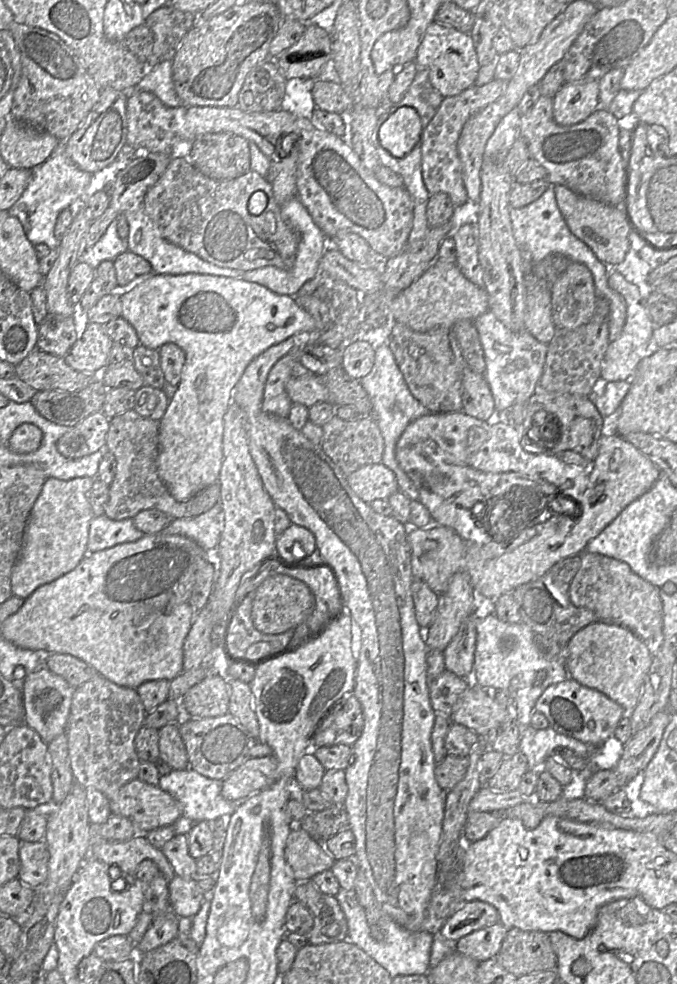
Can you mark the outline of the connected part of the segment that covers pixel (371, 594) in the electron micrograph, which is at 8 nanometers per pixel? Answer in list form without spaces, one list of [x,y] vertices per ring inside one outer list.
[[[291,336],[286,340],[269,347],[267,350],[254,358],[246,367],[242,377],[236,384],[232,401],[238,404],[246,416],[246,429],[249,439],[249,449],[262,479],[265,490],[273,499],[276,507],[283,509],[293,524],[303,526],[310,530],[316,539],[316,547],[319,550],[322,561],[327,562],[335,571],[336,582],[342,596],[344,610],[358,624],[361,630],[361,650],[357,659],[355,674],[355,687],[353,693],[361,704],[364,718],[364,727],[359,739],[352,745],[353,755],[349,759],[349,766],[344,770],[345,780],[348,787],[346,799],[342,805],[347,814],[347,827],[355,836],[355,860],[360,871],[363,872],[373,893],[381,905],[383,911],[389,915],[400,927],[409,931],[421,931],[421,925],[425,918],[431,892],[436,882],[438,862],[436,855],[439,850],[439,842],[444,818],[444,796],[435,779],[436,762],[431,744],[431,733],[435,723],[436,712],[432,708],[429,687],[426,675],[426,659],[428,647],[425,642],[425,631],[419,626],[414,610],[411,584],[413,581],[411,567],[411,546],[407,540],[409,526],[399,522],[393,516],[384,516],[376,513],[368,503],[361,500],[349,487],[346,476],[341,469],[326,455],[321,445],[316,445],[308,440],[302,433],[295,429],[288,418],[282,418],[262,410],[262,400],[265,384],[272,367],[286,354],[295,348],[300,336]]]

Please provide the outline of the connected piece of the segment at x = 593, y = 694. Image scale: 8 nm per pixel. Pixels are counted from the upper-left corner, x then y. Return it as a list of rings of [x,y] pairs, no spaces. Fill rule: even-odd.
[[[571,677],[545,689],[537,699],[534,709],[547,718],[549,727],[556,732],[591,747],[600,746],[608,737],[613,736],[618,722],[627,715],[622,706],[605,694],[583,686]]]

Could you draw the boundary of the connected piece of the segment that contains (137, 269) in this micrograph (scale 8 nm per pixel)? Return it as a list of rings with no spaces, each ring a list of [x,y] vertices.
[[[129,250],[114,259],[114,267],[119,290],[127,289],[153,273],[152,266],[147,260]]]

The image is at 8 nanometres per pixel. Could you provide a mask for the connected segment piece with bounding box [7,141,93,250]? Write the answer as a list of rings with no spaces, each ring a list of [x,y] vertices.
[[[64,141],[58,144],[44,163],[31,169],[31,179],[27,187],[14,205],[7,210],[20,221],[31,244],[34,246],[45,244],[51,250],[58,247],[59,240],[54,234],[57,217],[64,209],[69,208],[75,212],[86,203],[86,189],[92,174],[81,170],[71,161],[66,154]]]

